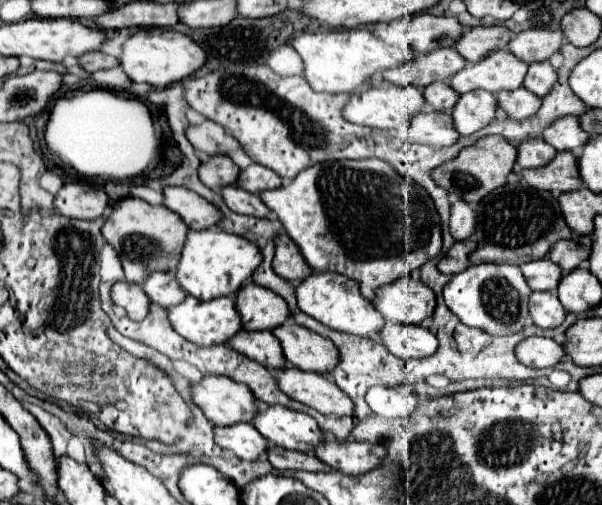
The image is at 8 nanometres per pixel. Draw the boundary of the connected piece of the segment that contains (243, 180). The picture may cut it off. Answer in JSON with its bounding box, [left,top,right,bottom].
[235,164,281,194]

